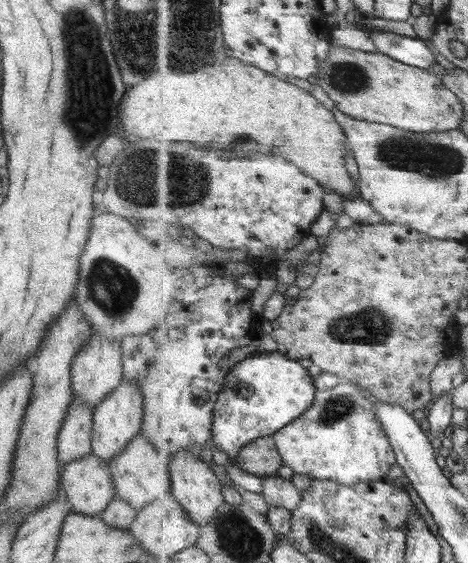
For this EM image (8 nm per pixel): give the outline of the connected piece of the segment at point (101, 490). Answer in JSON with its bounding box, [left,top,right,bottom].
[59,453,116,516]

